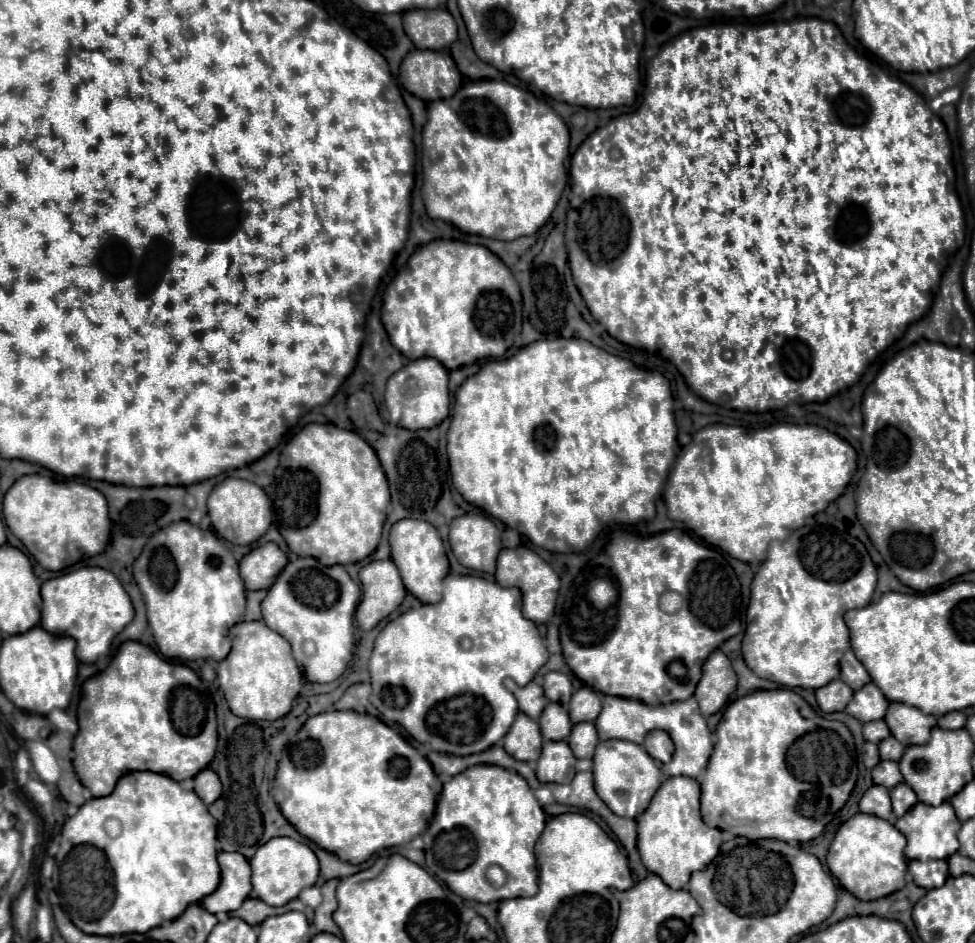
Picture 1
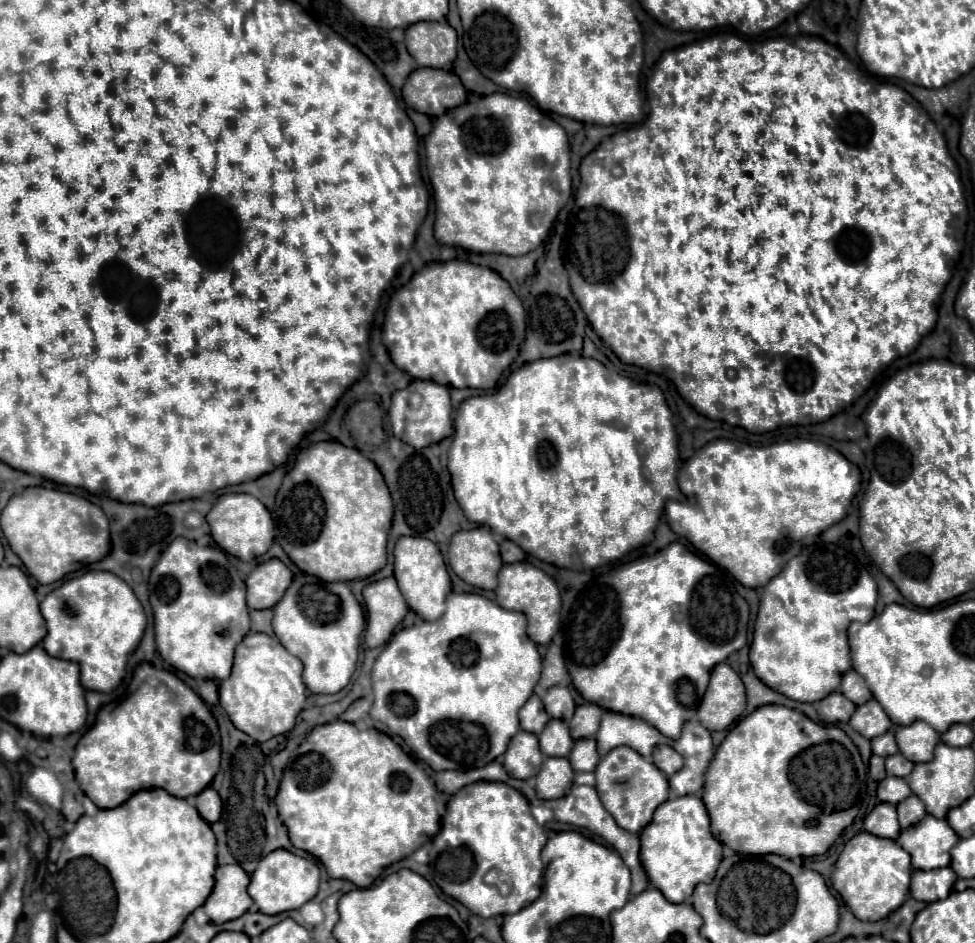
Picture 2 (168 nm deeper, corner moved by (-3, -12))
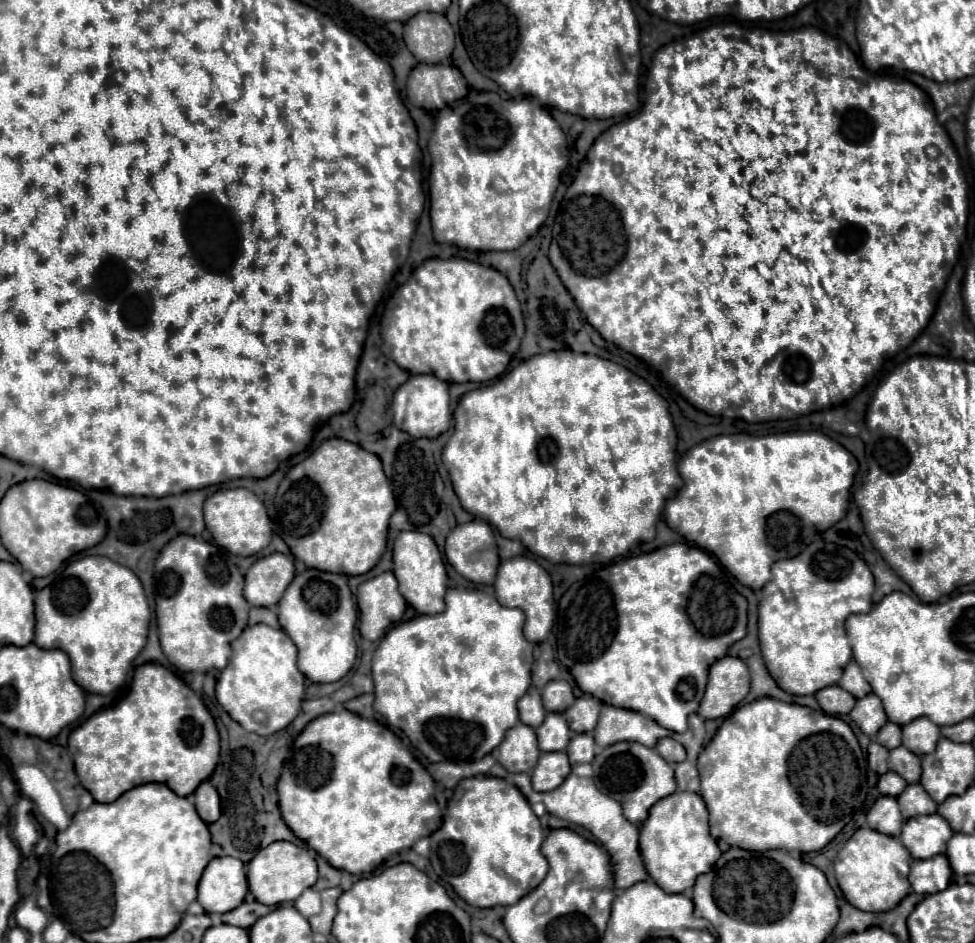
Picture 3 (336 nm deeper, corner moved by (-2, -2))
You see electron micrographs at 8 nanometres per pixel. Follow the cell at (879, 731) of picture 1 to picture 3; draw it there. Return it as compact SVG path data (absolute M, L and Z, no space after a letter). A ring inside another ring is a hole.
M886 723L880 731L878 731L878 735L874 737L874 741L878 741L880 745L884 745L886 749L896 749L902 741L902 731L900 731L900 725L896 725L896 723Z

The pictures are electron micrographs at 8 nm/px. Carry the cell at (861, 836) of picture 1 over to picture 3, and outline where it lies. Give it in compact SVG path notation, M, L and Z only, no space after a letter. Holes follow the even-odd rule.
M858 829L834 859L834 873L838 887L850 905L860 911L878 913L894 909L910 893L910 861L912 857L906 853L906 847L898 837L890 837L872 829Z

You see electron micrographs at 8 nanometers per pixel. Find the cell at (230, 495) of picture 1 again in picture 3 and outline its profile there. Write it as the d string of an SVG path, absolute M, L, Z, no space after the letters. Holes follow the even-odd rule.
M226 489L226 491L216 491L214 495L210 495L204 501L204 521L214 541L234 555L242 555L242 557L256 555L272 539L272 527L270 527L266 507L248 489Z

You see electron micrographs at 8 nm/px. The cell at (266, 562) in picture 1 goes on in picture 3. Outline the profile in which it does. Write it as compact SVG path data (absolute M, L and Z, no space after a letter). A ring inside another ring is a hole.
M282 553L258 559L246 573L244 597L254 607L272 607L294 579L294 561Z

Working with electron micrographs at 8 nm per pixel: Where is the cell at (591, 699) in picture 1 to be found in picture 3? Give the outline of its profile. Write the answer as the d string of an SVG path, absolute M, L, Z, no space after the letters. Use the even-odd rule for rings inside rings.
M584 695L574 701L570 709L566 709L562 715L568 721L568 727L574 733L592 733L596 723L598 723L598 713L600 713L602 701L598 701L592 695Z

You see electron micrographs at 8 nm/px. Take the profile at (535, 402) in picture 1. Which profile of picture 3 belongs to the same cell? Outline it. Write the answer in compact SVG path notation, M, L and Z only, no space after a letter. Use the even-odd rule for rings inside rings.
M570 349L550 351L544 355L534 355L522 361L506 374L498 377L480 389L468 391L456 411L454 411L454 435L442 451L444 467L450 473L450 481L460 499L460 505L496 527L508 539L520 539L522 545L552 563L572 563L572 565L590 565L590 563L610 563L612 559L626 555L634 543L648 543L656 535L655 526L664 509L664 503L672 498L682 487L682 479L676 471L676 431L668 413L666 401L638 375L626 367L600 359L596 355L580 355Z

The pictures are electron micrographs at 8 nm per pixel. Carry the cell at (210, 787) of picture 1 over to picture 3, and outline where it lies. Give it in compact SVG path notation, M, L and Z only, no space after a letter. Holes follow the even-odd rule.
M204 781L194 791L194 805L196 805L196 811L202 817L202 821L206 821L206 823L218 821L218 817L220 817L220 797L208 781Z

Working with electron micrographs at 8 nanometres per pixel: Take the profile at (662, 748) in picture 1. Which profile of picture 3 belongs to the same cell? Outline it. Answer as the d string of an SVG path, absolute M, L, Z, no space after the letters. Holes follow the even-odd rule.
M666 737L666 739L658 741L658 745L656 745L654 749L656 749L668 763L672 763L672 765L686 759L686 749L684 749L678 741L674 741L672 737Z

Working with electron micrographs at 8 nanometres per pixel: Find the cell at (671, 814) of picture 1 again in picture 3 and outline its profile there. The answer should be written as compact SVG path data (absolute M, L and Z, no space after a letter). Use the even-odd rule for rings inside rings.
M678 791L650 809L650 817L640 829L640 853L648 875L666 893L684 893L690 889L698 875L710 873L722 855L716 839L708 831L708 811L698 793Z

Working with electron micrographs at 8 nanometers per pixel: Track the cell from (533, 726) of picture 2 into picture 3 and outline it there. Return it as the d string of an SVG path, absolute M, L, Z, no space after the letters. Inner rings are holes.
M530 687L526 691L526 695L518 701L518 711L520 711L520 721L530 725L532 729L542 725L546 711L544 711L544 705L542 705L540 691L536 687Z

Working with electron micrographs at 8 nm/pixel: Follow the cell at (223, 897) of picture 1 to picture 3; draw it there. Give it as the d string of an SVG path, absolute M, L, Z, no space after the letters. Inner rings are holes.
M214 857L198 883L198 903L206 913L228 913L248 893L244 863L234 857Z

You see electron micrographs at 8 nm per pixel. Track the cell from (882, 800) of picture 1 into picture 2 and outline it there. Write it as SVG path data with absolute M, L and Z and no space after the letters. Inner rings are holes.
M879 803L875 809L865 817L863 827L867 833L873 833L877 837L897 839L899 837L899 821L895 805L891 803Z

